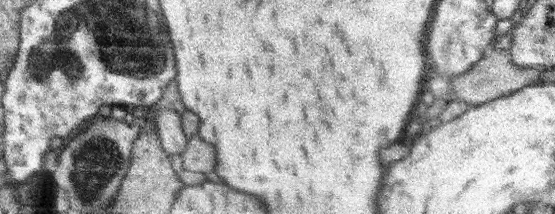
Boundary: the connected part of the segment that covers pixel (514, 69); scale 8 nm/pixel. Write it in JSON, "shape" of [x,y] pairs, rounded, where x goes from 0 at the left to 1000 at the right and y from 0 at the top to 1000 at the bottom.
{"shape":[[[881,220],[872,243],[870,280],[861,280],[843,336],[818,350],[818,369],[811,364],[814,472],[832,467],[850,495],[865,495],[886,467],[917,449],[919,435],[959,388],[939,346],[933,304],[923,285],[923,248],[917,234],[892,234],[888,220]]]}

